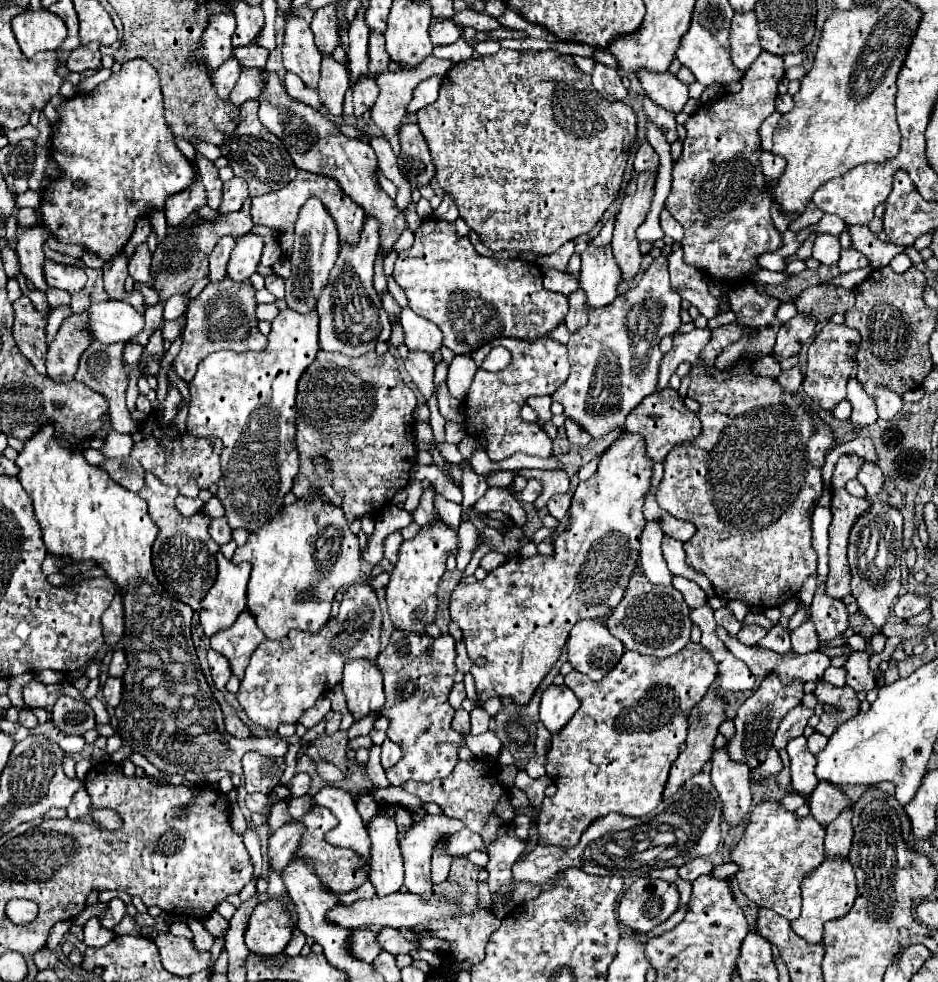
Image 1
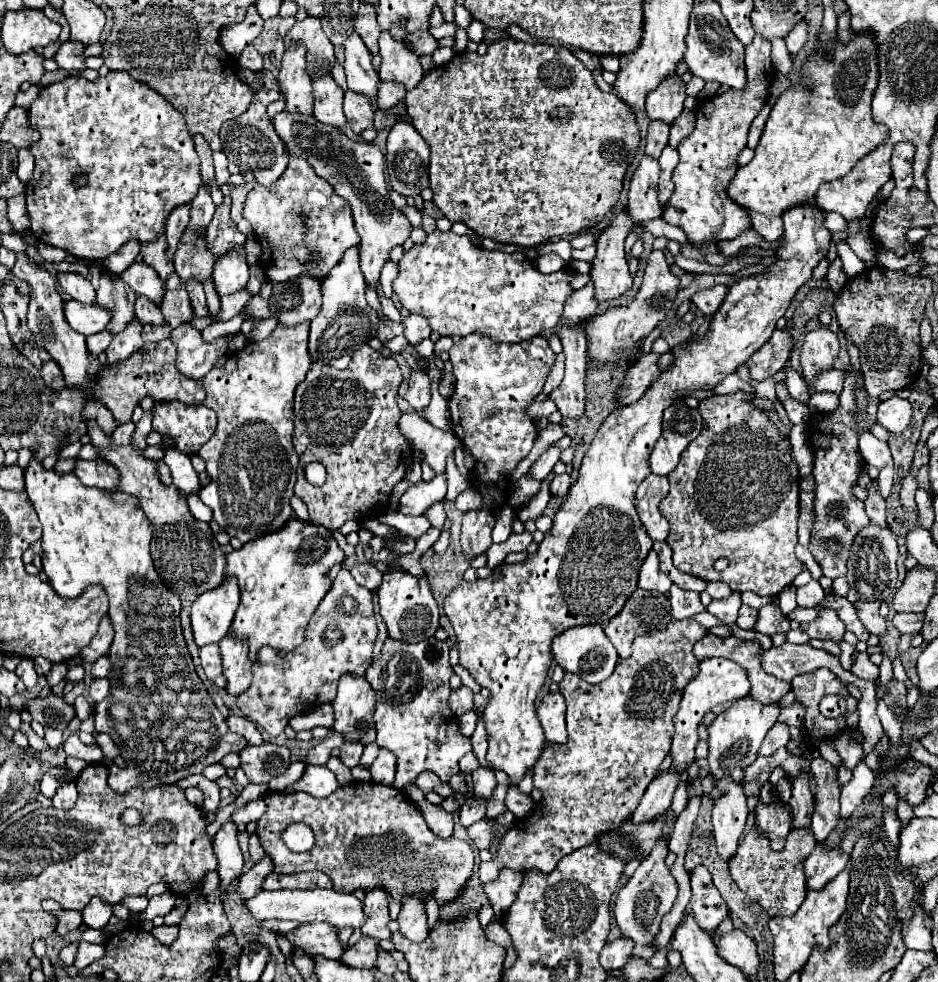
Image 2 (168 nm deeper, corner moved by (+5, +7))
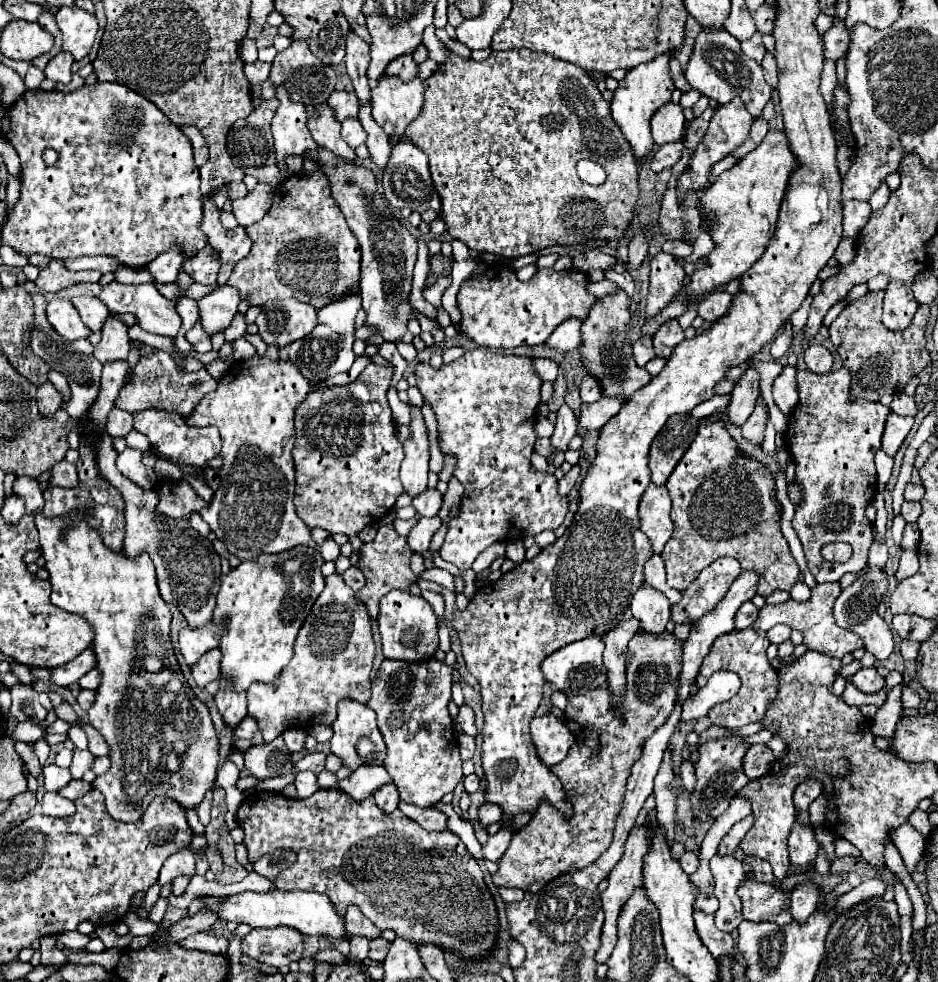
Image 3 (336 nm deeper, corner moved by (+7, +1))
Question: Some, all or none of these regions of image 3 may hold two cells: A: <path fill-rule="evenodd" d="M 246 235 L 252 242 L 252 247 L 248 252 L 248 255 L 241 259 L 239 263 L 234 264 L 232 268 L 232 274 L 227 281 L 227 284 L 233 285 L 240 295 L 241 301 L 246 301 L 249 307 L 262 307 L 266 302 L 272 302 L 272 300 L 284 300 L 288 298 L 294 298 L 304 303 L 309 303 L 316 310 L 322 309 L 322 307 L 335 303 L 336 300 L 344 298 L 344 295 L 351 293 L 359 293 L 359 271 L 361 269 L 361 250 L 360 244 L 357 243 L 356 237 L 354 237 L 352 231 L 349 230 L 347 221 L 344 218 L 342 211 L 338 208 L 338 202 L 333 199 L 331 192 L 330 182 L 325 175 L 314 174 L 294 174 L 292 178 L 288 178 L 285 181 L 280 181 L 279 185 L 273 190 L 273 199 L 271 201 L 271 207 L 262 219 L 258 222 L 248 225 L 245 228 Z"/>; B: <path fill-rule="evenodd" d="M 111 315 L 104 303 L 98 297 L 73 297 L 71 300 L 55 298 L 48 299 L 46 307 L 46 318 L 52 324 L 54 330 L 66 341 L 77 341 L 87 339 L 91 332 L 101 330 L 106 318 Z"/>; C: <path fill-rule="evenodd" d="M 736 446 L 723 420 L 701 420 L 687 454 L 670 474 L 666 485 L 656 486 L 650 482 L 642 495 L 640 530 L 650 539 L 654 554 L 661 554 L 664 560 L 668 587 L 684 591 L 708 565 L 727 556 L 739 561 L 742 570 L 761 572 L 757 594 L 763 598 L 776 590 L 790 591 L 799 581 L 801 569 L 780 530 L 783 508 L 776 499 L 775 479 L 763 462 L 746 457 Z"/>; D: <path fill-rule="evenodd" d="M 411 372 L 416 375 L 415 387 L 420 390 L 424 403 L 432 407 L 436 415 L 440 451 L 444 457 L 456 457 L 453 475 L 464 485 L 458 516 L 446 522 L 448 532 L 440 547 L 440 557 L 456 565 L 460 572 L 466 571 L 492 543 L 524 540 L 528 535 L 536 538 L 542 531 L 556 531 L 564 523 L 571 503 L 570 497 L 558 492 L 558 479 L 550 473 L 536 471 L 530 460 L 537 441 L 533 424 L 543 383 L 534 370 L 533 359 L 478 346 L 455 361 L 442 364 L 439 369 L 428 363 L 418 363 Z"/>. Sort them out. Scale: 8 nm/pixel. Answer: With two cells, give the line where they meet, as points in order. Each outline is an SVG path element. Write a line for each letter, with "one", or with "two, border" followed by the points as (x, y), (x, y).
A: one
B: two, border (71, 300), (70, 302), (77, 311), (81, 321), (91, 331)
C: two, border (665, 485), (670, 497), (670, 519), (673, 529), (661, 554)
D: one

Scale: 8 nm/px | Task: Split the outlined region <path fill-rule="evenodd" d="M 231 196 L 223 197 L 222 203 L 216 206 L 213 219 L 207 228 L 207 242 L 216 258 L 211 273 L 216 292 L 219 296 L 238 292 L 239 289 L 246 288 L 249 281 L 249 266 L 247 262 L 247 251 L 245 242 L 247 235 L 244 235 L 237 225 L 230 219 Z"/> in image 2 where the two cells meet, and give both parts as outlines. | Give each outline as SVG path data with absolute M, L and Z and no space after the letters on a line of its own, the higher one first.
M231 196L223 197L222 203L216 206L213 219L207 228L207 242L214 258L221 257L235 246L245 245L244 235L230 219Z
M245 245L235 246L216 258L211 276L219 296L246 288L249 281L249 266Z

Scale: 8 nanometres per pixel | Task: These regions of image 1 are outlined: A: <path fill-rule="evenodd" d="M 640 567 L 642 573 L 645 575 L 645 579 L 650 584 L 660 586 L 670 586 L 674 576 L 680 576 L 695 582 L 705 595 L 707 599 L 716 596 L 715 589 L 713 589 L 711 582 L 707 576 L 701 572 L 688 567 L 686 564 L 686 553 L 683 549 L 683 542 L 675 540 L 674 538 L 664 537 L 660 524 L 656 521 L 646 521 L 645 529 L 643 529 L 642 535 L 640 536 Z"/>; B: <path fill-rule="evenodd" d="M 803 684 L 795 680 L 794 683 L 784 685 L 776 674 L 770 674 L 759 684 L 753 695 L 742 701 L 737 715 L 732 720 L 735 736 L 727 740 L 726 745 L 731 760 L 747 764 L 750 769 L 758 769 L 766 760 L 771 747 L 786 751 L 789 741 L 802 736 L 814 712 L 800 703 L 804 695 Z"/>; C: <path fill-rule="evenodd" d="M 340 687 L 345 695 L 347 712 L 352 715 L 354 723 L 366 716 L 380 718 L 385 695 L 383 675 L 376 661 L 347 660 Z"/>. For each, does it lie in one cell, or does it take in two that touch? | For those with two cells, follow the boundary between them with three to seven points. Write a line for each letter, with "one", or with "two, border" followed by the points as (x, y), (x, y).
A: two, border (663, 536), (660, 545), (662, 558), (673, 577)
B: two, border (799, 703), (780, 721), (771, 740), (772, 746)
C: one

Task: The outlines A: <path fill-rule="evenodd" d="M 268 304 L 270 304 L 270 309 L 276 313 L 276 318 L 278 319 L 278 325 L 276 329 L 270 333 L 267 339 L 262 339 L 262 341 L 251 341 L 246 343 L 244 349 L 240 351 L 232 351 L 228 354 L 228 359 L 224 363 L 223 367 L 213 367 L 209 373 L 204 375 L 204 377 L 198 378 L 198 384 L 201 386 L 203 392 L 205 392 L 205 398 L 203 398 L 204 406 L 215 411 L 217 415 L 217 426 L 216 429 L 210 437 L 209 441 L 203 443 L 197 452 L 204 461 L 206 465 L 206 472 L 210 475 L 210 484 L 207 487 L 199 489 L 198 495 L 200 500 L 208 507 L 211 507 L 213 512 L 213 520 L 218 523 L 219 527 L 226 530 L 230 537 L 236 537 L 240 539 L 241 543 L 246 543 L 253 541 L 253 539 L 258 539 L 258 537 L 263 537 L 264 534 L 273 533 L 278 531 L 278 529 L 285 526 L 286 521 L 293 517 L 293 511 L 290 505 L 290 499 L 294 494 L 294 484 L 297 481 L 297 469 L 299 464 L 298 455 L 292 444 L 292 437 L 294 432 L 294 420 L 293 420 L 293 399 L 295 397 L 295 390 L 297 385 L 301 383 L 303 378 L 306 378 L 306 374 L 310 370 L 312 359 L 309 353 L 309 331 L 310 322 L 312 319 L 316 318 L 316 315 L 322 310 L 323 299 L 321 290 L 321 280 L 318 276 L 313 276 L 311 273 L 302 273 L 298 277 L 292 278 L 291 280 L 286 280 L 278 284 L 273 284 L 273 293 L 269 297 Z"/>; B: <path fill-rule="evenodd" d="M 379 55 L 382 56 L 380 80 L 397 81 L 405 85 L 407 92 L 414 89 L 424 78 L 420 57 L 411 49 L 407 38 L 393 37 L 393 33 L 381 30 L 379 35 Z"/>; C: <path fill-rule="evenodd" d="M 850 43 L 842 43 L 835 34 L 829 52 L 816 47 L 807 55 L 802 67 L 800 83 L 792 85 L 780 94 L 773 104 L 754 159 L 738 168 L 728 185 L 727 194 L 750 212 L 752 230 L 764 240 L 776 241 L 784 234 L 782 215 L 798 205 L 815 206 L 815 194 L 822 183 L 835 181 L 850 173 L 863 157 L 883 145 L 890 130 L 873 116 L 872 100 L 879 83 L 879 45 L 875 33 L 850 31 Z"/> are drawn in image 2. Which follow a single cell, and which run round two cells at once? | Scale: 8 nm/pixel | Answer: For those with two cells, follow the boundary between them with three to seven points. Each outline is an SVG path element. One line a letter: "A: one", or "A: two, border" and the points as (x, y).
A: two, border (278, 322), (287, 326), (303, 321), (309, 322)
B: one
C: one

